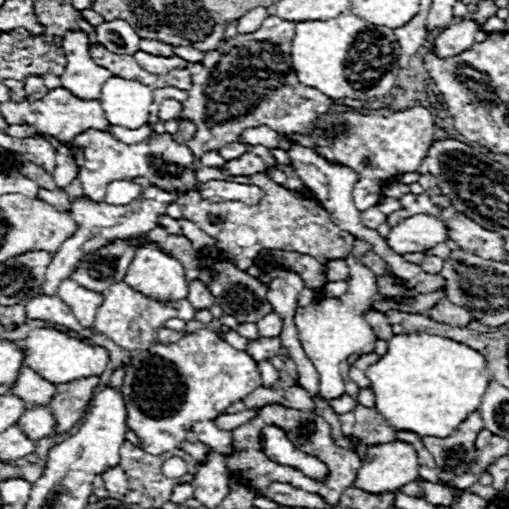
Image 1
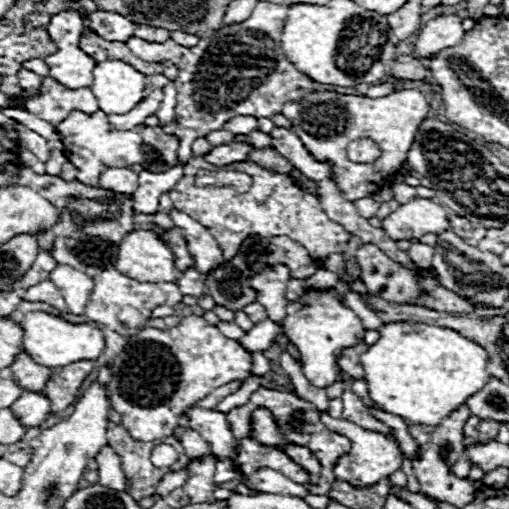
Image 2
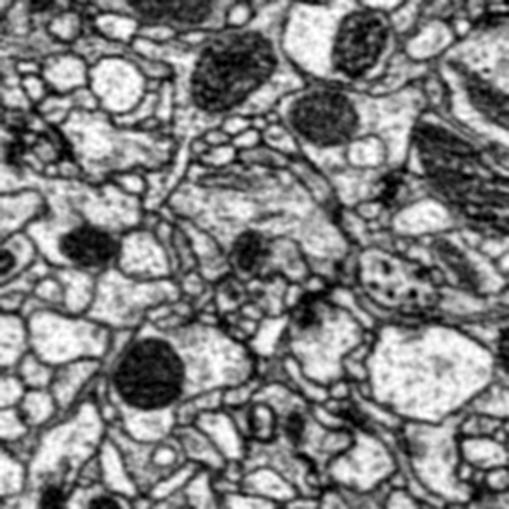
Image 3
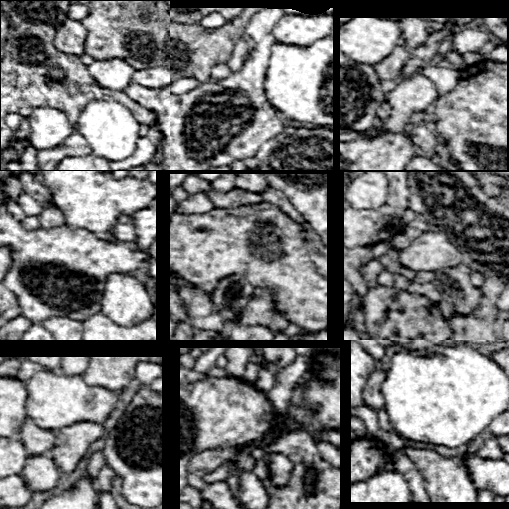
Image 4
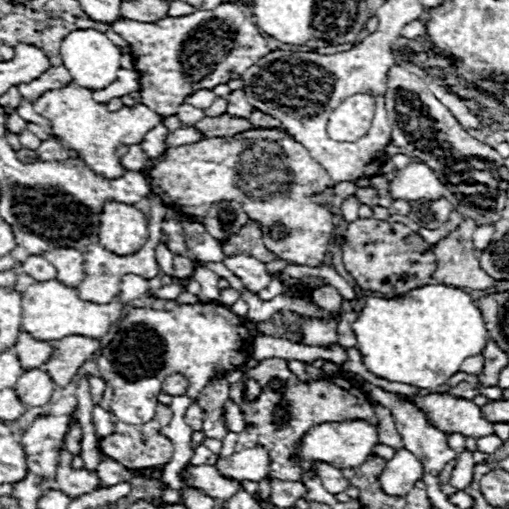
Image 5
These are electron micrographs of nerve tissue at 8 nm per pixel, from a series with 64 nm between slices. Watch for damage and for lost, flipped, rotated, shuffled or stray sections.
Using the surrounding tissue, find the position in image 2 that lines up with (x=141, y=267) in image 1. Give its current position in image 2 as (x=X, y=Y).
(x=131, y=254)

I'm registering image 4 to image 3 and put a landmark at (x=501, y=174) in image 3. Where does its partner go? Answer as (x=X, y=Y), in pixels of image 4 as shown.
(x=501, y=207)

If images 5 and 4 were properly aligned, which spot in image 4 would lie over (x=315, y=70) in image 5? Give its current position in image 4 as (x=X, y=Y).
(x=324, y=144)

